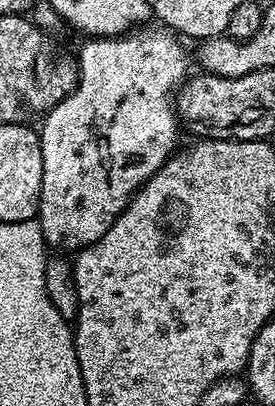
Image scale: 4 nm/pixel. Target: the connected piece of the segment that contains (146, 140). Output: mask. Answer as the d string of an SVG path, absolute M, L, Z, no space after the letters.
M138 27L124 36L86 39L81 53L75 56L76 86L40 121L43 186L37 216L46 245L58 253L73 254L99 242L99 238L111 230L137 189L165 165L178 147L179 117L171 97L186 79L189 60L181 45L184 43L170 29L149 27Z

